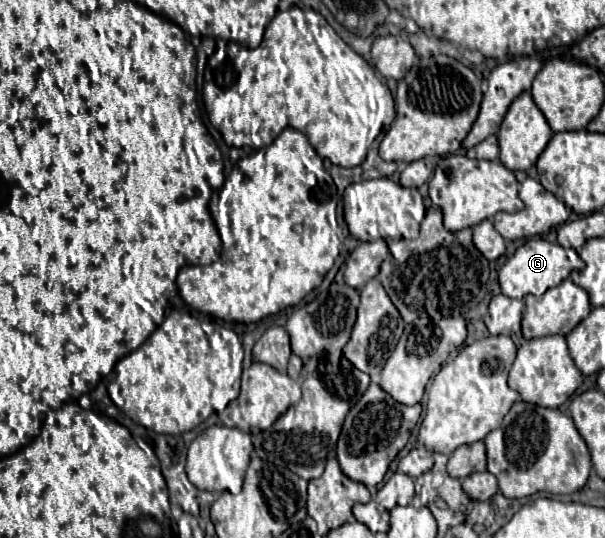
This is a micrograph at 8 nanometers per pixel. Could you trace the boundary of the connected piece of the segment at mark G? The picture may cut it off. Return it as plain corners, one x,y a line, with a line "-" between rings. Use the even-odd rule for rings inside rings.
532,238
524,246
520,246
516,254
502,266
498,278
504,296
522,300
526,294
542,296
548,288
554,288
562,280
566,280
573,270
583,269
584,266
583,260
574,249
562,248
560,244
552,244
542,238

